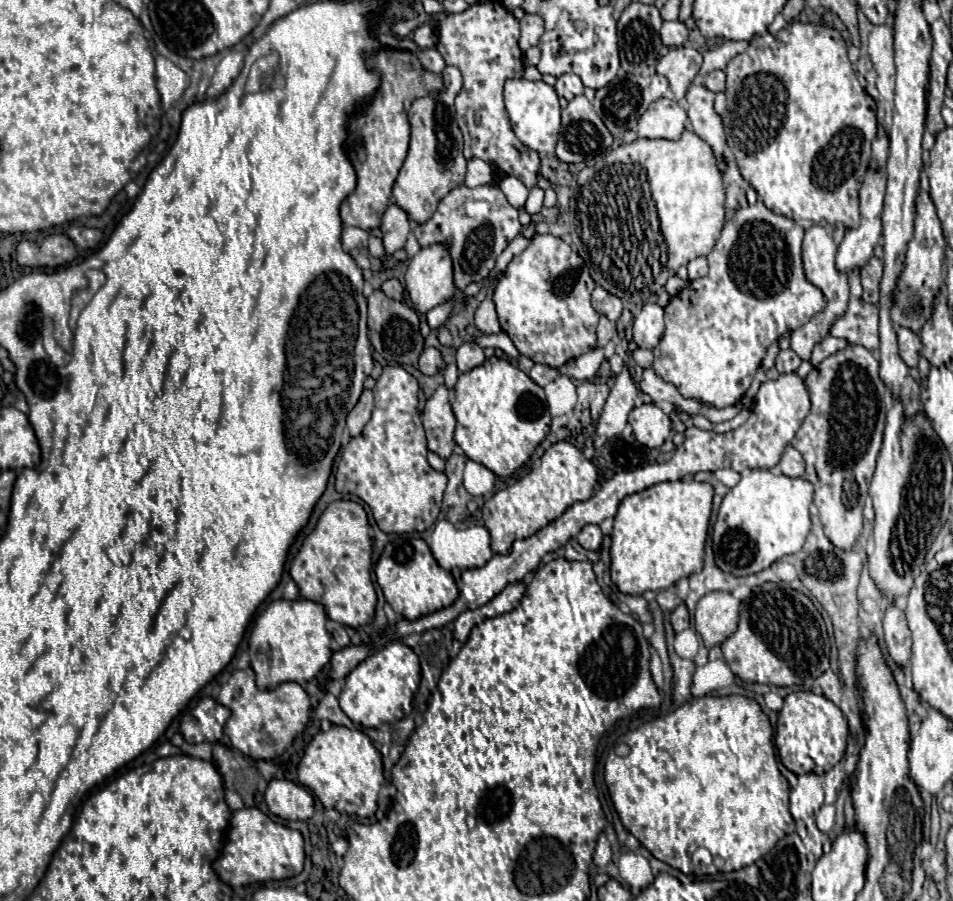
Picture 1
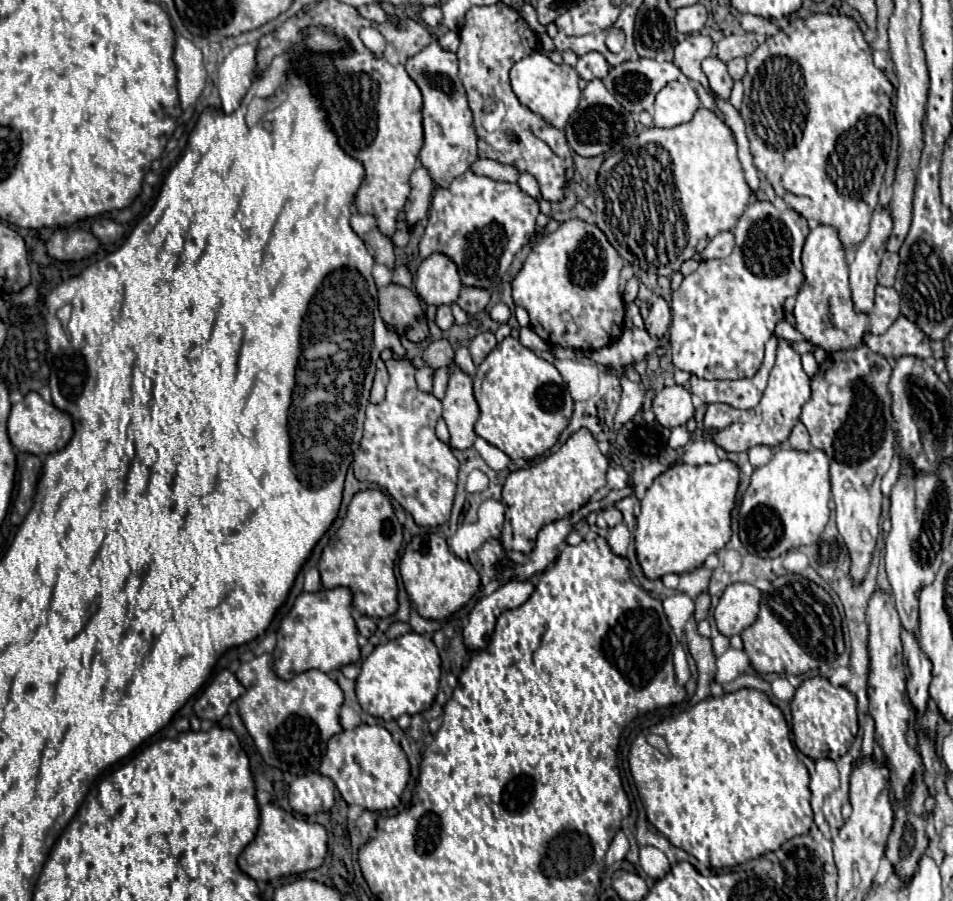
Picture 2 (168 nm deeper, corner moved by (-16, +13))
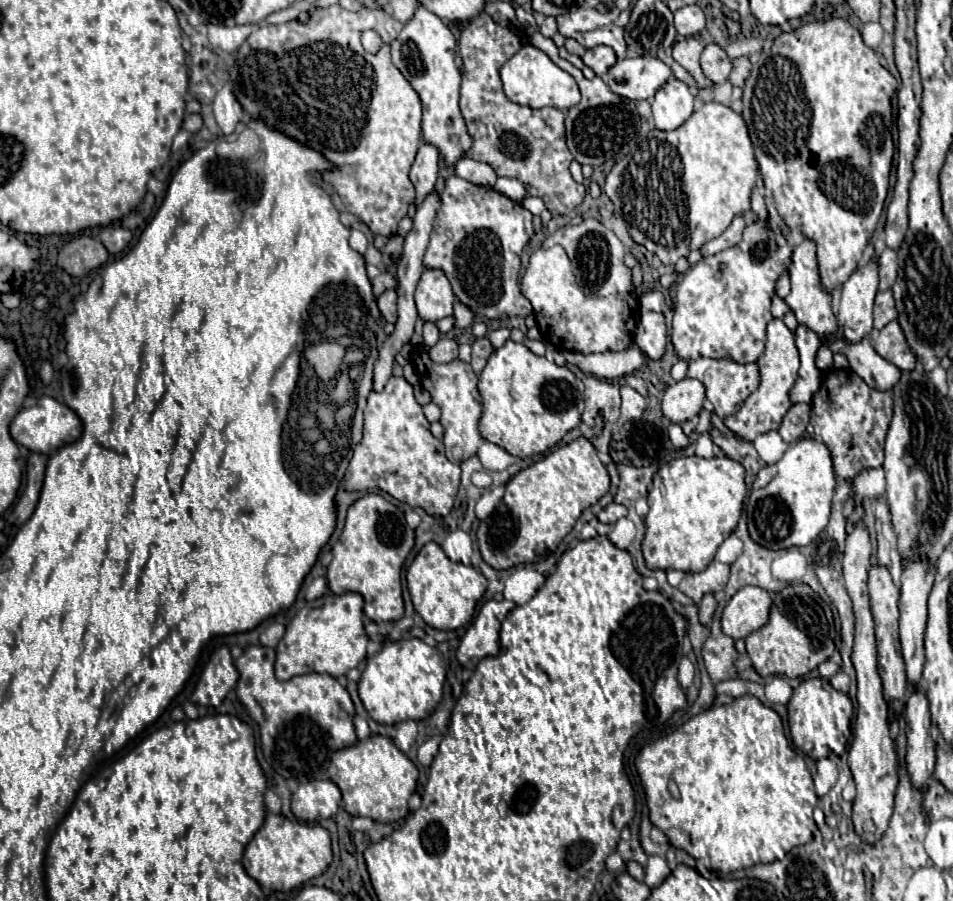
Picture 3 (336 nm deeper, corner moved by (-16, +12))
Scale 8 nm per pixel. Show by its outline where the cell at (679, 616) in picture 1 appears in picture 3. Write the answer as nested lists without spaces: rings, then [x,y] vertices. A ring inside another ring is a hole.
[[[704,595],[704,599],[702,599],[700,605],[698,605],[698,609],[700,609],[700,623],[702,623],[702,625],[710,625],[716,607],[718,607],[716,597],[714,597],[714,595]]]

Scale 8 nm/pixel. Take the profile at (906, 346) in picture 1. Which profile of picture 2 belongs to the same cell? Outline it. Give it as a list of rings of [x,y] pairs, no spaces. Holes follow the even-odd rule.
[[[900,316],[884,334],[864,334],[864,344],[886,358],[910,354],[926,360],[932,356],[930,338],[920,330],[920,326],[916,326],[916,322],[908,322],[904,316]]]

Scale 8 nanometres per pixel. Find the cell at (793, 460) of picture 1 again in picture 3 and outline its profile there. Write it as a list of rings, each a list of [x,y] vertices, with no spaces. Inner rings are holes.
[[[794,403],[784,415],[778,433],[786,443],[792,443],[804,435],[806,425],[808,425],[808,403]]]

